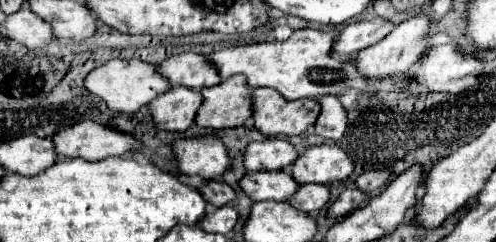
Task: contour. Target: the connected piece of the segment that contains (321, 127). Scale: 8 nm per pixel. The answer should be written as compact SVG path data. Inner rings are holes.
M317 97L317 103L321 105L321 113L315 123L315 133L339 141L347 127L347 113L337 97Z

